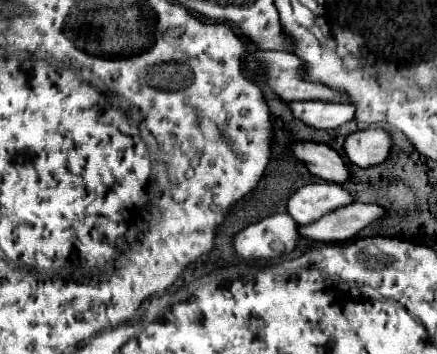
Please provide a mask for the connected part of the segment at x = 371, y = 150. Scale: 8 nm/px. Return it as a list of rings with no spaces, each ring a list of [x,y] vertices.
[[[381,127],[361,129],[345,139],[347,157],[359,167],[373,167],[383,163],[391,151],[391,135]]]

